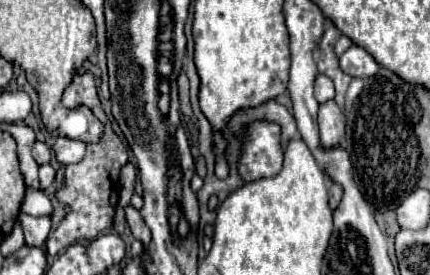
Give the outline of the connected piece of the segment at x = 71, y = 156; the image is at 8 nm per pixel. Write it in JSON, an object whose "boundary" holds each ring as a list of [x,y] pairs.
{"boundary":[[[57,138],[53,150],[55,150],[55,158],[61,164],[75,164],[81,162],[85,156],[85,142],[81,140],[71,140],[71,138]]]}

